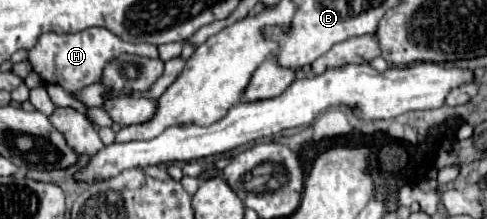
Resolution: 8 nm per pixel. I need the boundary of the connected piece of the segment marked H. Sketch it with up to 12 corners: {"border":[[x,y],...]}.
{"border":[[108,29],[42,33],[28,49],[44,85],[76,95],[102,83],[122,53],[156,59],[158,47]]}

